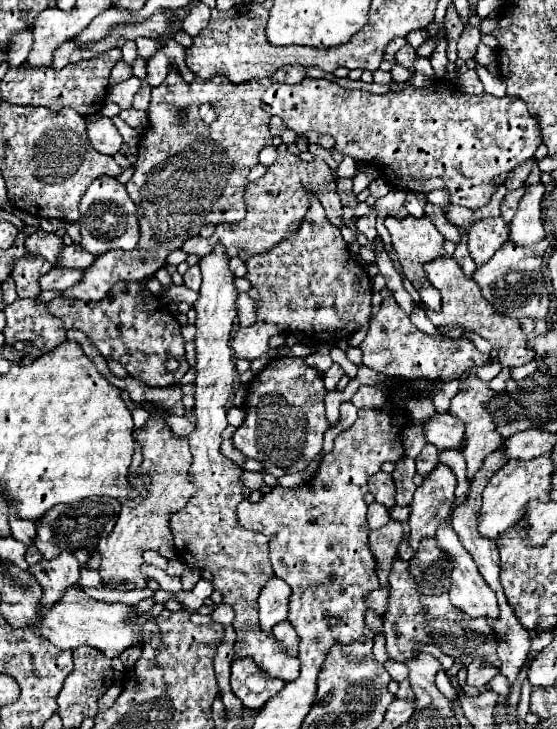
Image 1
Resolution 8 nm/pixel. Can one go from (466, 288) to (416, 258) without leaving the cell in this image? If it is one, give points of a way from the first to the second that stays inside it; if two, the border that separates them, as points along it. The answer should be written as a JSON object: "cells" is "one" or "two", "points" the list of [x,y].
{"cells":"two","points":[[425,265],[425,263],[430,263],[431,261],[438,259],[439,257],[444,257],[446,254]]}

